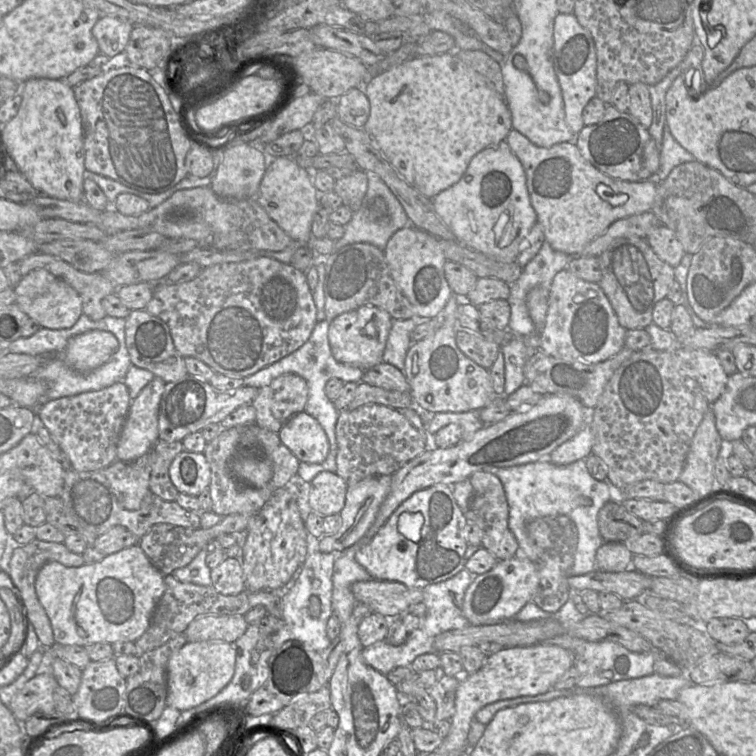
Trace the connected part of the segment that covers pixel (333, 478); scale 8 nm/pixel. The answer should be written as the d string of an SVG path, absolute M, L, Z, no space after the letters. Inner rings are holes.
M336 472L318 473L309 485L312 512L327 517L339 514L345 506L348 484Z

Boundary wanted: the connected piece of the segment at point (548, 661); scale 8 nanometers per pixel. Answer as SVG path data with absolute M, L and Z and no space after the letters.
M548 643L504 647L487 654L483 667L471 675L462 674L456 691L455 713L449 734L433 752L447 753L468 747L468 733L475 714L484 706L505 699L535 696L551 690L558 679L574 665L574 655L568 649Z

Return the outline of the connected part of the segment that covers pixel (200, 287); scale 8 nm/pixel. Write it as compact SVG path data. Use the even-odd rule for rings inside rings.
M269 257L205 267L197 277L184 283L154 283L153 296L145 311L168 325L174 346L183 358L196 358L216 374L242 379L299 349L318 322L304 271Z

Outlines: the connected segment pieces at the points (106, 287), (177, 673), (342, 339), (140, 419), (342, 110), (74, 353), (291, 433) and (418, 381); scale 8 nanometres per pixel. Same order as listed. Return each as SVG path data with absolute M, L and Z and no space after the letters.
M46 253L30 254L16 263L22 277L32 270L45 269L70 285L81 298L83 314L93 321L107 315L102 300L118 289L104 274L79 271L64 260Z
M225 641L187 642L167 663L167 705L185 711L217 695L235 672L236 650Z
M361 306L335 317L329 326L328 339L336 361L364 371L383 362L383 352L392 327L390 314L375 306Z
M154 377L131 401L117 445L117 460L134 461L150 452L159 440L158 417L165 385Z
M359 87L350 89L337 99L337 116L346 124L363 128L369 114L369 99Z
M93 330L72 337L62 358L74 370L87 373L106 363L118 348L118 340L113 334Z
M306 412L290 418L278 435L300 462L320 464L329 454L330 445L324 429Z
M453 293L442 310L443 323L439 329L432 336L413 342L407 352L404 374L418 409L432 413L480 411L497 396L489 370L467 357L456 345L457 308L463 301L469 302L466 296Z

